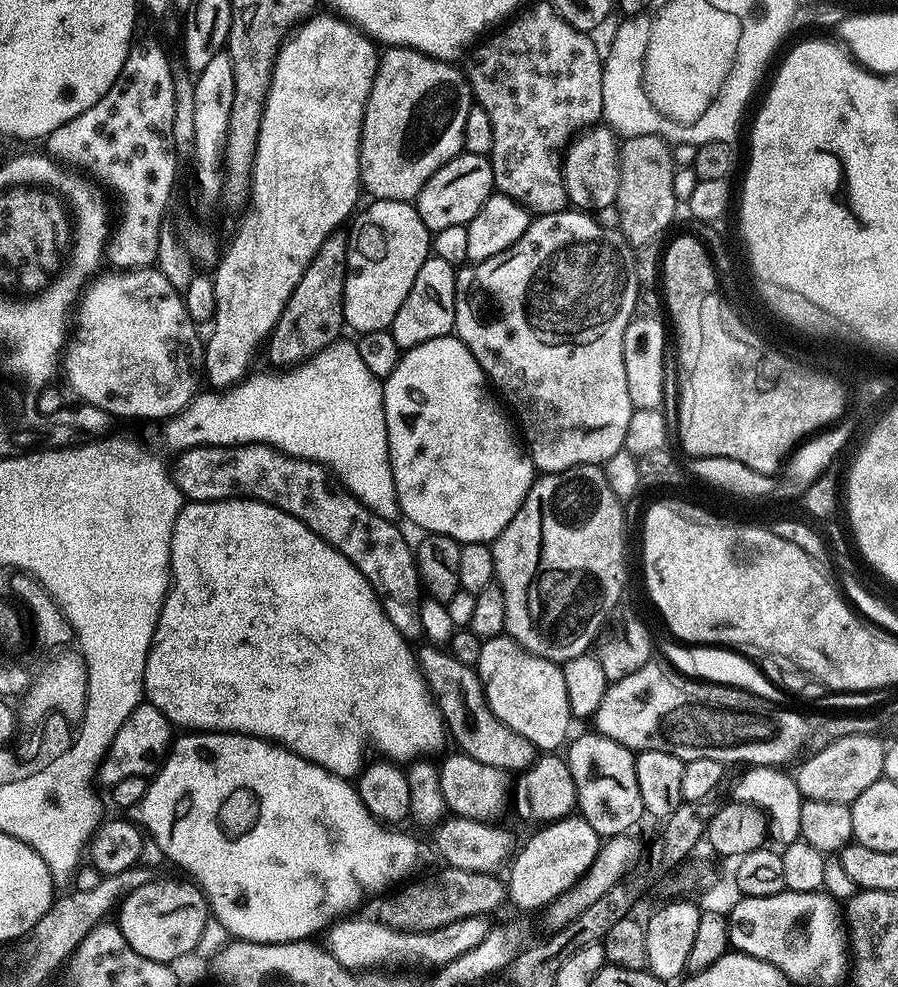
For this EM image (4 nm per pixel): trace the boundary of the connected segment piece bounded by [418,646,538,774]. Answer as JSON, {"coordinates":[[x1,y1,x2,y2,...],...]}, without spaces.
{"coordinates":[[424,646,424,649,419,649,418,659,420,661,420,670,424,673,424,678,428,681,436,697,440,711,444,713,447,729,450,731,451,737,453,734,457,742,460,743,459,751,463,755,474,758,486,766,501,768,501,770,509,774,523,773,536,763,538,750,535,746,526,738,522,738,522,734,510,730,510,726,502,723,490,710,488,699,484,696,484,685,480,683,479,671,473,665,458,662,447,651,436,646]]}

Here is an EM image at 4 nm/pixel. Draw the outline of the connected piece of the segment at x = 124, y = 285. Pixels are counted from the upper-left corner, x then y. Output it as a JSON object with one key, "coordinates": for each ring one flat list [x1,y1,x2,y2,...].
{"coordinates":[[155,267,130,268,127,270,109,270,104,272,96,281,89,283,83,289,78,303,74,308,74,318,76,314,76,325,71,325,70,335,62,348,62,376,68,379,68,384,72,387,72,392,85,404,93,404,94,407,100,407,106,410,111,416,121,418,121,416,133,416,136,420,160,420,167,421,176,413,183,411,198,392,196,387,196,372,198,376,198,344,196,348,196,330,198,324,192,320,188,312,188,305,185,297,170,282,166,280,163,274]]}

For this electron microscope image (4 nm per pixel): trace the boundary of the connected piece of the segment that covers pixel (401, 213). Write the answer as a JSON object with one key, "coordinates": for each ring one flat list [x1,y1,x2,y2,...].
{"coordinates":[[378,199,371,203,364,213,361,211,351,221,348,237,344,323,356,334,391,329,394,314,398,314,402,302,406,302,406,294,410,294,410,286,414,286,414,277,432,251,433,233,422,222,415,203]]}

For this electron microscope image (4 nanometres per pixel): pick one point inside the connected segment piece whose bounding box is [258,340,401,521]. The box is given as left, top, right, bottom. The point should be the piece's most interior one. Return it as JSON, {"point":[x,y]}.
{"point":[332,399]}

